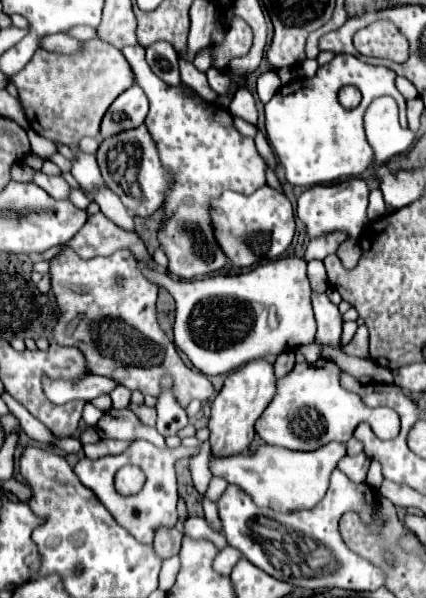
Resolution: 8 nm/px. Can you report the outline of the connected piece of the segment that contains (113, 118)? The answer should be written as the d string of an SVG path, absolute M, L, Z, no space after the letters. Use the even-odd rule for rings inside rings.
M131 86L125 90L107 110L101 122L101 136L109 138L111 134L119 134L125 128L137 128L145 122L147 116L147 96L139 86Z

